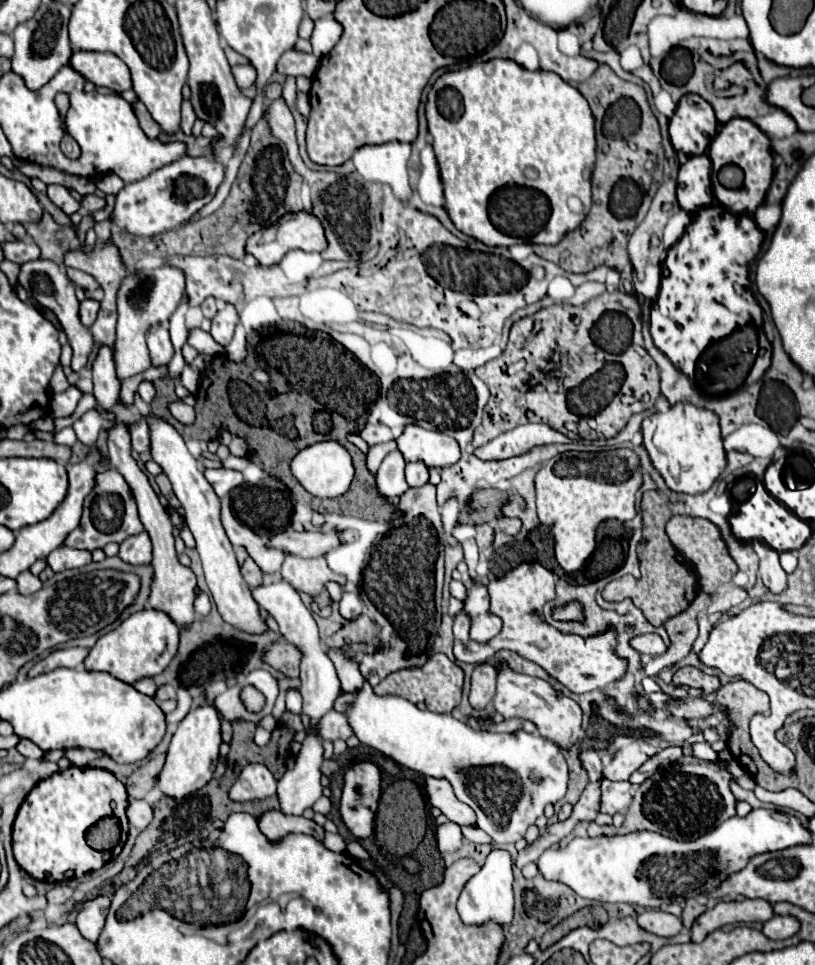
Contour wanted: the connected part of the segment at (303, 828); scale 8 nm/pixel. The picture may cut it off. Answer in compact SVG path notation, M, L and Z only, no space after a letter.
M269 810L269 812L263 812L257 822L261 832L271 840L279 840L291 832L309 834L309 836L315 836L317 840L323 840L323 828L303 816L287 816L279 810Z

